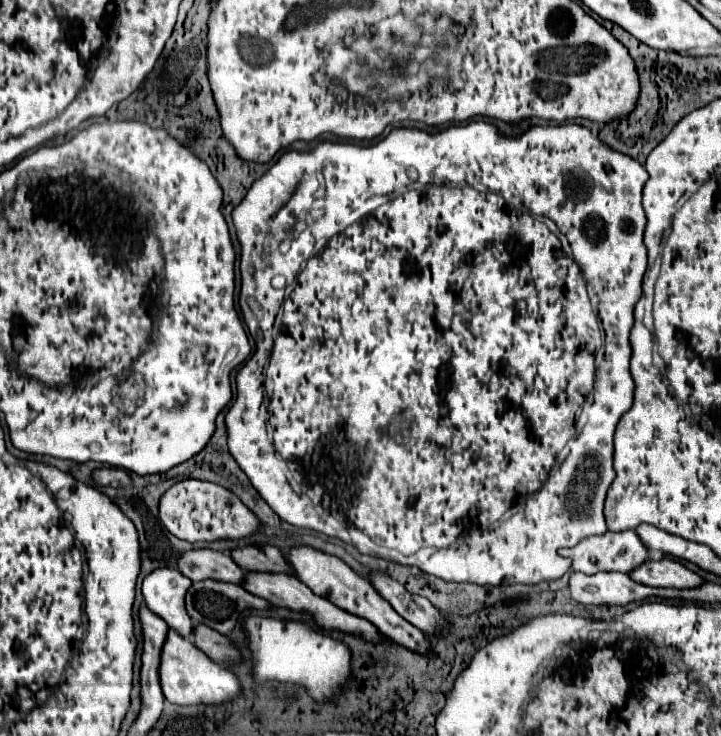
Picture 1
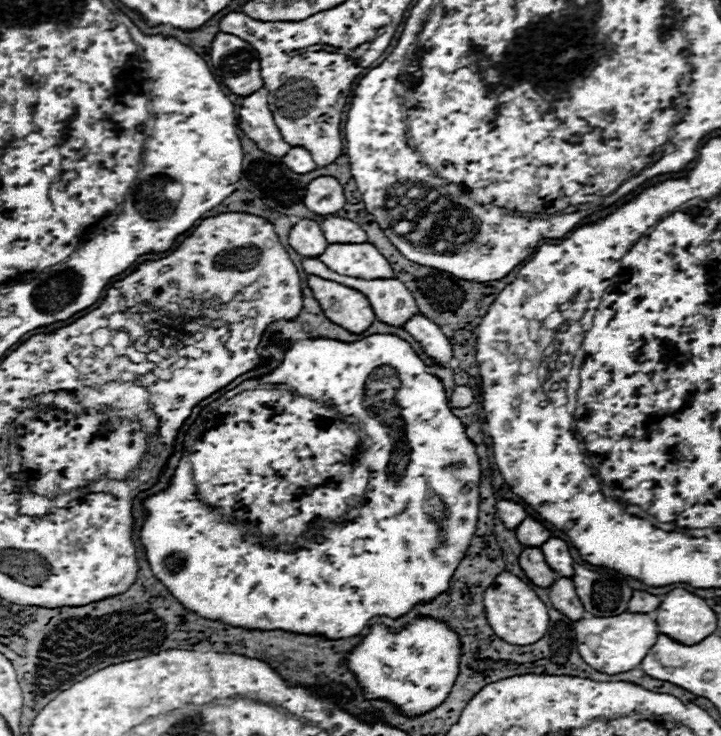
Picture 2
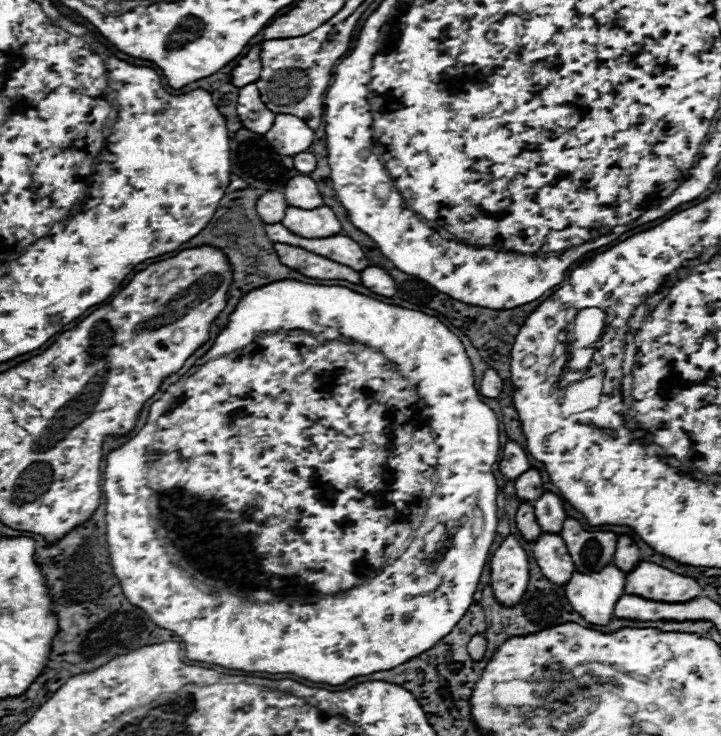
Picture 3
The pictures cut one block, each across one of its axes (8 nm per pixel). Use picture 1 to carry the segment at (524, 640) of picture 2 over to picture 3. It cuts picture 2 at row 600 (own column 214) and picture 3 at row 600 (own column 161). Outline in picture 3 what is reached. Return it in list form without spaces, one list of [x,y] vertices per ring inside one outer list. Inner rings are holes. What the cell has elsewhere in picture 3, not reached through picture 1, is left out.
[[[506,536],[490,560],[492,588],[502,604],[522,600],[528,584],[528,556],[514,536]]]

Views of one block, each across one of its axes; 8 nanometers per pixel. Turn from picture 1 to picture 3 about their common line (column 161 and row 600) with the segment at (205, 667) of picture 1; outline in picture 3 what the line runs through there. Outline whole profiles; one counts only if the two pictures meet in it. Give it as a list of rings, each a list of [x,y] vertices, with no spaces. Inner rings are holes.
[[[640,560],[632,572],[626,572],[624,590],[628,594],[646,596],[650,600],[682,602],[702,594],[702,588],[694,578],[676,574],[654,562]]]

